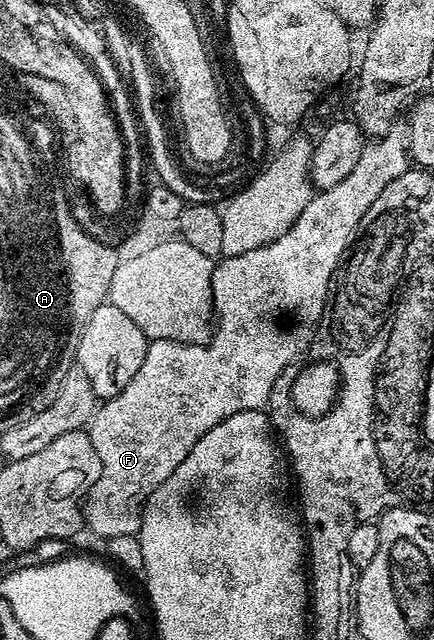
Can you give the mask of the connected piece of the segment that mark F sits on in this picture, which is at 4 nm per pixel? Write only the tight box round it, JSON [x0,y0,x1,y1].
[84,130,410,542]

